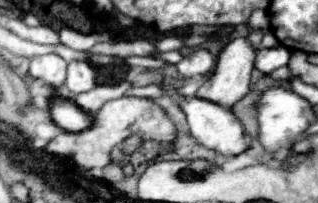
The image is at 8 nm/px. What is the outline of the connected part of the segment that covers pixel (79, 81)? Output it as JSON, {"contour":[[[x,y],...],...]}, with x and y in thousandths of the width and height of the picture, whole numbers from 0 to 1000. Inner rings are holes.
{"contour":[[[220,305],[214,315],[208,433],[226,463],[277,453],[296,424],[302,424],[302,335],[289,335],[277,305]]]}

